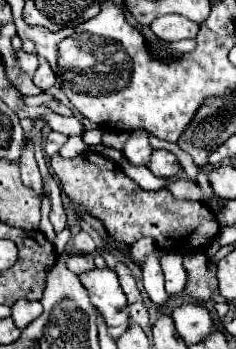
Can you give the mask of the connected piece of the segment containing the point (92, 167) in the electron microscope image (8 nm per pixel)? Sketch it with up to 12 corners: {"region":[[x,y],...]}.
{"region":[[97,152],[51,156],[71,202],[109,236],[203,250],[219,232],[203,202],[143,190]]}

